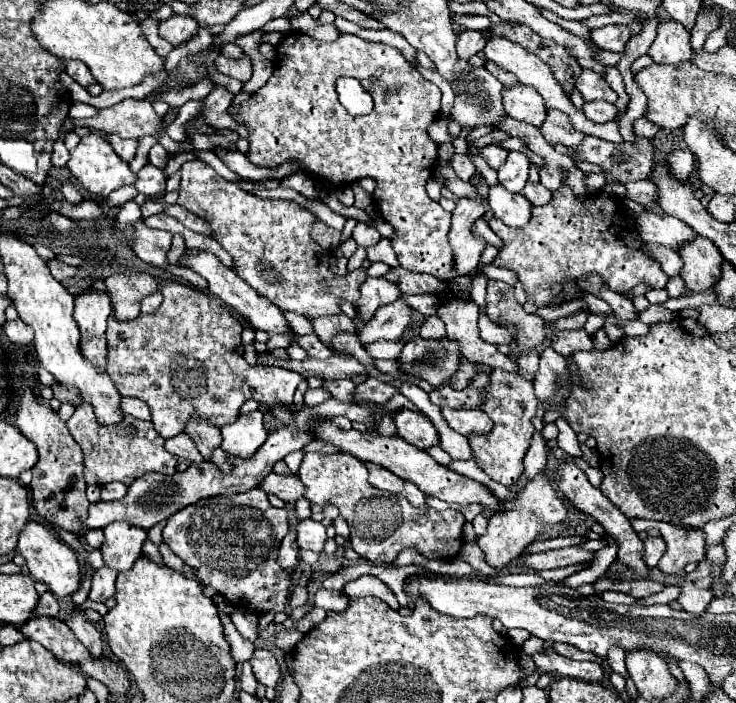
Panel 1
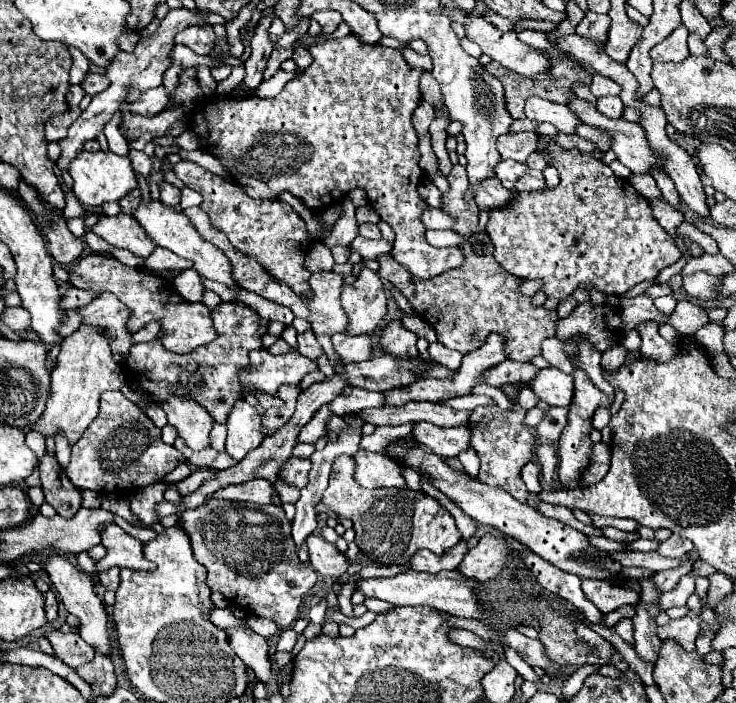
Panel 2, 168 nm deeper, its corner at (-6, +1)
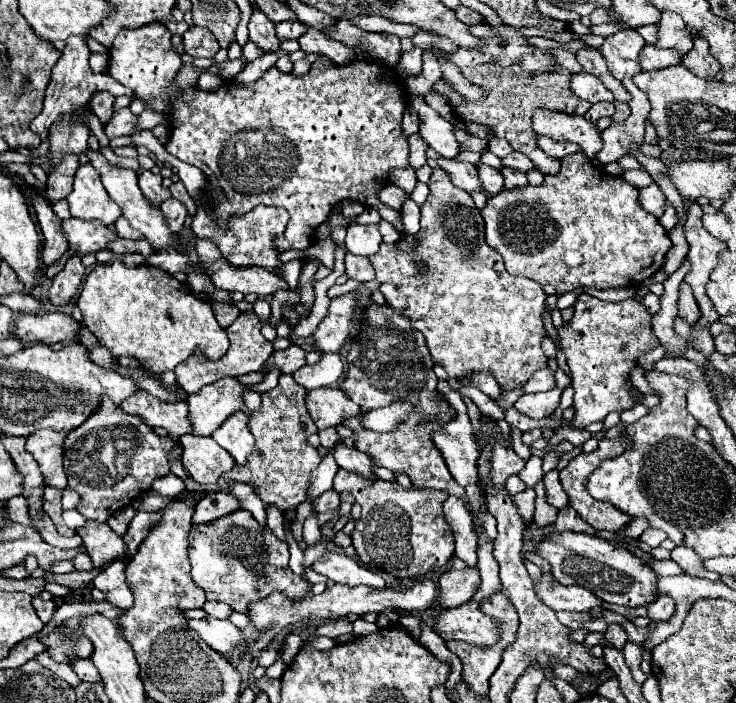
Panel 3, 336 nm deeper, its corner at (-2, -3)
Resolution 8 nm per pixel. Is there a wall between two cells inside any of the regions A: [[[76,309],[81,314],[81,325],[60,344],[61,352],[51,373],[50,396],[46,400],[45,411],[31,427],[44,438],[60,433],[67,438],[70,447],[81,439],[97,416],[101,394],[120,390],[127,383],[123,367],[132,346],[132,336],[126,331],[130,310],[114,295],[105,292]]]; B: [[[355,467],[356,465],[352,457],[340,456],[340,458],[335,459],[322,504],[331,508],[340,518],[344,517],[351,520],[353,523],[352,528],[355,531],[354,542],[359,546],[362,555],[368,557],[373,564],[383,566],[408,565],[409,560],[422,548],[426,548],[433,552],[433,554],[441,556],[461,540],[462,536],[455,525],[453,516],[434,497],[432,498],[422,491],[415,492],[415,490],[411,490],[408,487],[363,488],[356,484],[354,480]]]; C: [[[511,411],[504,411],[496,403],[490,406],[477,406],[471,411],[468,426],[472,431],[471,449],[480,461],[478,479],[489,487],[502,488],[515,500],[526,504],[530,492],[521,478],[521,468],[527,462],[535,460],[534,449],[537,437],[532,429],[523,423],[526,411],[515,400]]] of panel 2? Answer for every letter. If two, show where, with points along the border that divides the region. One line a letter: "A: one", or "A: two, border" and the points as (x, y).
A: two, border (81, 325), (91, 326), (105, 337), (111, 358), (122, 368)
B: one
C: one

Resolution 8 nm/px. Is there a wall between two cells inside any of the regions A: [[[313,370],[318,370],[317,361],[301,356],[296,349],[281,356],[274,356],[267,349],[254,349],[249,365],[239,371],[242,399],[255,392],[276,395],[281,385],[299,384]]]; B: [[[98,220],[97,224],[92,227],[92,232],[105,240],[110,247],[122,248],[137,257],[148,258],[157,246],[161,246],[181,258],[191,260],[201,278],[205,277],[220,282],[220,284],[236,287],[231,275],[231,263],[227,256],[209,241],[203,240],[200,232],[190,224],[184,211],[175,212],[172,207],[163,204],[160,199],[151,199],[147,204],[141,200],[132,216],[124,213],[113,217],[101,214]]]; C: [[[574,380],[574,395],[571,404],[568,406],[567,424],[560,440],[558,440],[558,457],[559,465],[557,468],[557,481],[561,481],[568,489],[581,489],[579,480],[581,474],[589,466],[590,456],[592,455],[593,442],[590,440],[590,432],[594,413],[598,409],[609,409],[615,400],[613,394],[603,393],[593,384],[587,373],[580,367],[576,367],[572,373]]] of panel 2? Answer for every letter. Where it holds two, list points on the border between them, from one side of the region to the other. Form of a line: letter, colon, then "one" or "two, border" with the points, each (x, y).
A: one
B: two, border (132, 215), (144, 233), (157, 245)
C: one

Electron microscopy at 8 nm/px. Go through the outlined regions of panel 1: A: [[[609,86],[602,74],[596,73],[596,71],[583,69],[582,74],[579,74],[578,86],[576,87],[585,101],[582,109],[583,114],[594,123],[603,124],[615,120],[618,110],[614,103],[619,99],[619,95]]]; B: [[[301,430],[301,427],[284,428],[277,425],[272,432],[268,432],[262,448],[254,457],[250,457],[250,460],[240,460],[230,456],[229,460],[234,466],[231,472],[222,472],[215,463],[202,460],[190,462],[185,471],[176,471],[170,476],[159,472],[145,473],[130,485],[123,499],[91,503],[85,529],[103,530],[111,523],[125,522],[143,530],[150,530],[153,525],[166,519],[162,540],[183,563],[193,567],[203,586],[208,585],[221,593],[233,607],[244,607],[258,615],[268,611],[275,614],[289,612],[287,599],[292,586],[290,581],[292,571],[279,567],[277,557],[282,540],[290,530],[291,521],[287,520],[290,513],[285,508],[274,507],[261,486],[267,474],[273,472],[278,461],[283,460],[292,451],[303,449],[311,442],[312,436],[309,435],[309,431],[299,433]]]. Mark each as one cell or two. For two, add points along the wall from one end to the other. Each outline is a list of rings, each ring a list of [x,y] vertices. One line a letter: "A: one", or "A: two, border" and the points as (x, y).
A: two, border (585, 103), (601, 99), (613, 104)
B: two, border (260, 487), (234, 494), (209, 496), (206, 499), (181, 508), (166, 519)

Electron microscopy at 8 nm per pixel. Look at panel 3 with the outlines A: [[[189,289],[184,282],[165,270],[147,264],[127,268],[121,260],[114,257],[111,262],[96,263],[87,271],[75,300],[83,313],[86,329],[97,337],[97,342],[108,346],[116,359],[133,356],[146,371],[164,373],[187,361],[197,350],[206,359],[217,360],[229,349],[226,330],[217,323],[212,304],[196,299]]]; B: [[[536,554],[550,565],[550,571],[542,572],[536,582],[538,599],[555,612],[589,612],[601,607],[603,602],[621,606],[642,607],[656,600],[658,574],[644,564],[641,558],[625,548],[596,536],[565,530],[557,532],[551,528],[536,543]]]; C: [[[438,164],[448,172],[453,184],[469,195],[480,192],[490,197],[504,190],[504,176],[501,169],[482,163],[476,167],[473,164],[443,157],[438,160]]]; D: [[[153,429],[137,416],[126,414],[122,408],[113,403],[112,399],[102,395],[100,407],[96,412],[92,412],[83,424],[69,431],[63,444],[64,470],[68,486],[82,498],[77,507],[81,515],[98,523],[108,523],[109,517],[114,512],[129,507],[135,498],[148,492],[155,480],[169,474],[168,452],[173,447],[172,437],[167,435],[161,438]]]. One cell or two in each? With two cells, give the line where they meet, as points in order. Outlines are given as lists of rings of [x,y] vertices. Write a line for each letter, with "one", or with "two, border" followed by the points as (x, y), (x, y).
A: one
B: two, border (550, 571), (557, 582), (565, 585), (580, 585), (589, 589), (603, 601)
C: two, border (477, 166), (481, 186), (490, 195)
D: one

